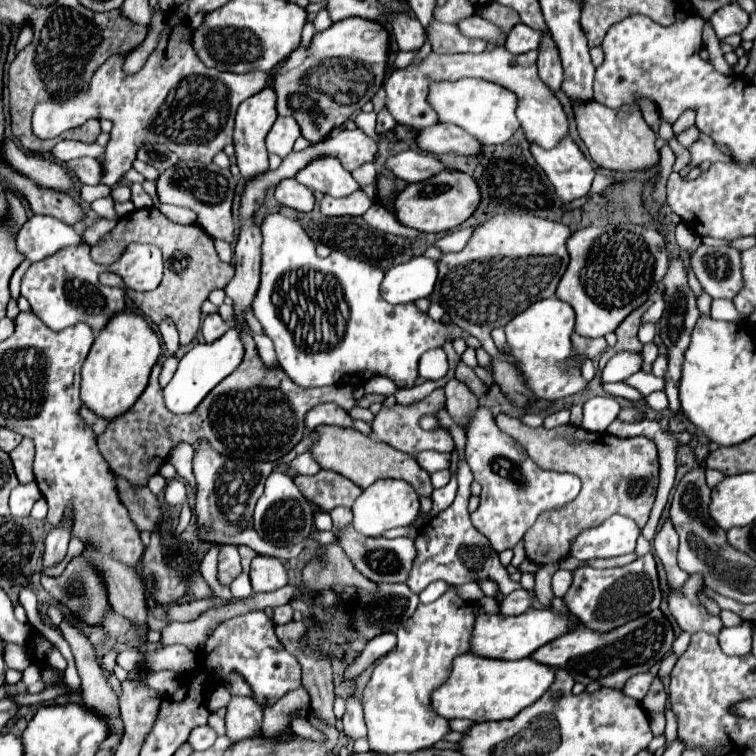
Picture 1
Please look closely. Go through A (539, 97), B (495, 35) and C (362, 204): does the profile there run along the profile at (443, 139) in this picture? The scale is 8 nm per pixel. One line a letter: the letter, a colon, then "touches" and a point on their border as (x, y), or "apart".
A: touches (429, 125)
B: apart
C: apart

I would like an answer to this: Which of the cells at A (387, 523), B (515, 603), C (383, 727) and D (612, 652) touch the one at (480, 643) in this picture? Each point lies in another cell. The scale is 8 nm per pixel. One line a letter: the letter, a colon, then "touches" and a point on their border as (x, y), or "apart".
A: apart
B: touches (514, 615)
C: touches (472, 632)
D: touches (555, 638)

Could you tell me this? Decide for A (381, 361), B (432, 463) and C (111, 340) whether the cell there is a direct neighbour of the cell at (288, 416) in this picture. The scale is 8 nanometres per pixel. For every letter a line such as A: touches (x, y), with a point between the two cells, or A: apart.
A: touches (310, 387)
B: apart
C: touches (131, 407)

